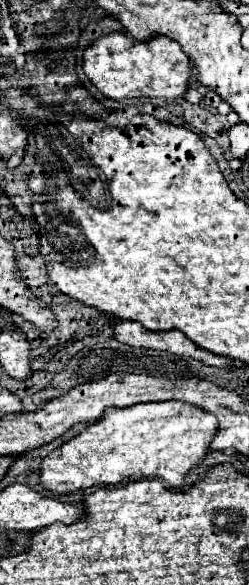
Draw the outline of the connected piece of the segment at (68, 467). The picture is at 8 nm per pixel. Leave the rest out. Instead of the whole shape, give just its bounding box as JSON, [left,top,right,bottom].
[41,400,215,494]

